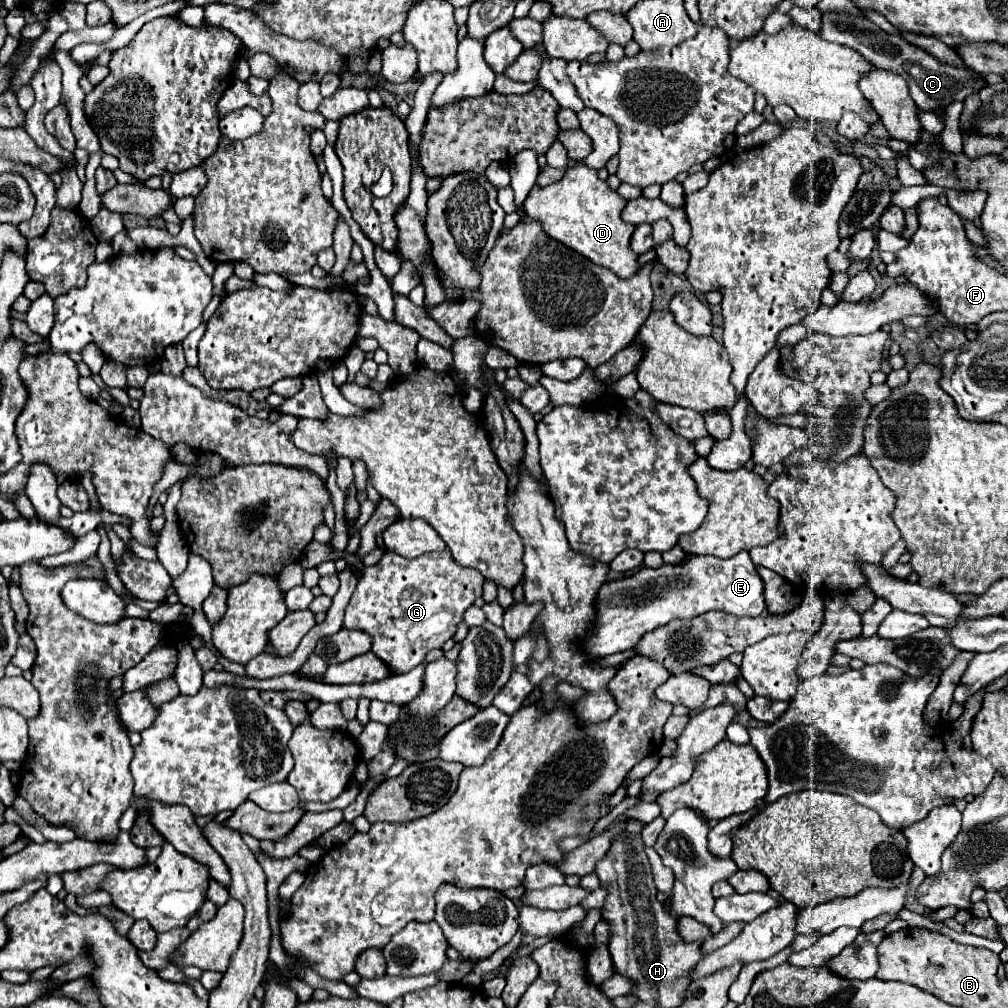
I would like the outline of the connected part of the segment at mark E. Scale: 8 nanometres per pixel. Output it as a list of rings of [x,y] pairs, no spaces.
[[[747,550],[731,558],[687,556],[679,564],[661,564],[659,568],[643,566],[633,576],[607,580],[595,602],[595,622],[581,640],[581,648],[589,656],[609,656],[629,650],[637,640],[673,618],[693,618],[709,610],[721,610],[733,616],[761,616],[765,612],[765,584],[755,570]]]

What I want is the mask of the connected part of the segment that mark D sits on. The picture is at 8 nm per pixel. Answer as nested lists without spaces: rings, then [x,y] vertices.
[[[583,162],[569,166],[559,182],[543,188],[533,186],[523,202],[523,208],[529,220],[541,222],[541,228],[547,236],[583,254],[597,266],[603,266],[623,278],[629,278],[639,270],[637,254],[629,248],[629,238],[635,228],[621,220],[625,200],[603,180],[599,180],[597,172],[587,168]]]

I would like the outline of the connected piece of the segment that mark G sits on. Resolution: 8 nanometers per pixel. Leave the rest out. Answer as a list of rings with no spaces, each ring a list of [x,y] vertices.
[[[449,550],[423,554],[413,560],[387,552],[377,566],[363,568],[359,572],[359,580],[361,582],[357,584],[355,594],[351,596],[349,606],[345,610],[343,628],[349,630],[355,628],[371,634],[373,638],[371,652],[375,652],[395,674],[409,672],[411,668],[415,668],[425,660],[429,650],[441,648],[449,638],[453,638],[457,624],[463,620],[463,612],[475,602],[477,596],[483,594],[483,582],[485,582],[479,570],[463,568],[461,564],[455,564]]]

